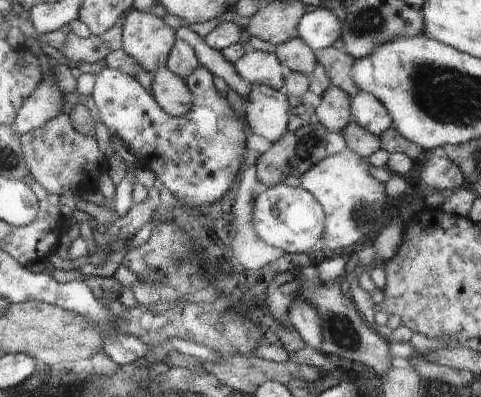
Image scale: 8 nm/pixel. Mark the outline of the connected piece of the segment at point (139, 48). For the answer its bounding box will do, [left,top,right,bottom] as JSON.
[123,10,180,75]

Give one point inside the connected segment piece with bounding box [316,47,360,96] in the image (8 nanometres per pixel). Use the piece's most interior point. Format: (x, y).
(338, 64)

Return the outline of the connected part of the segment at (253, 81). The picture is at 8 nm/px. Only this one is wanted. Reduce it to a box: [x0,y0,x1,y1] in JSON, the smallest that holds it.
[234,50,284,90]

